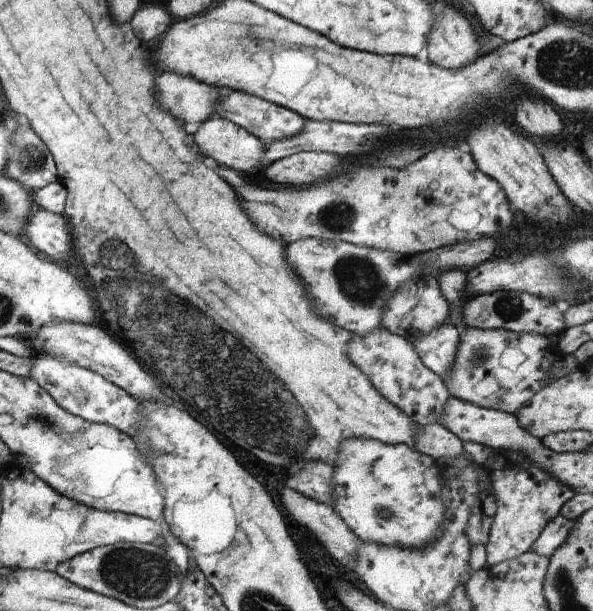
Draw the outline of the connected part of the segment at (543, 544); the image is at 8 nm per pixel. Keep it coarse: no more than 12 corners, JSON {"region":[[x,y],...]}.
{"region":[[577,519],[548,522],[531,550],[549,558],[563,545]]}

